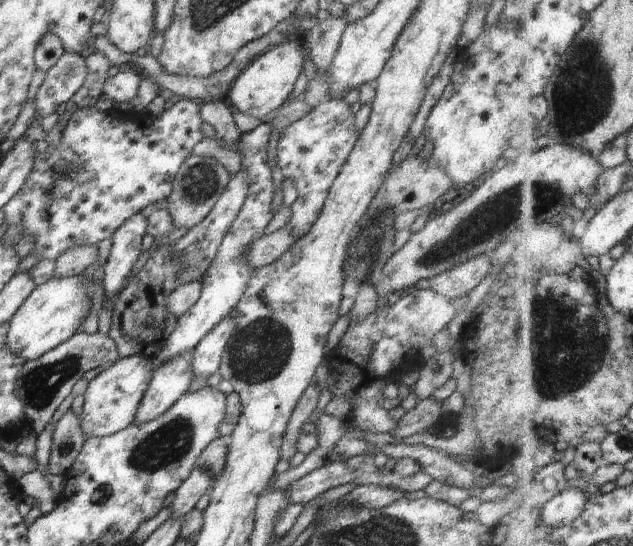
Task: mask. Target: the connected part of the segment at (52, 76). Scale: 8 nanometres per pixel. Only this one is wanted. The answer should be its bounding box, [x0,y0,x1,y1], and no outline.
[34,52,88,122]

